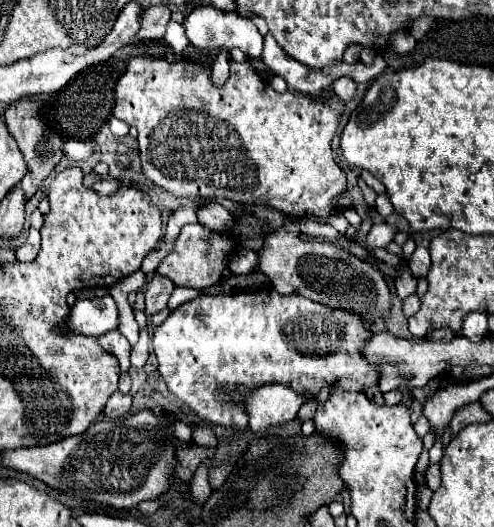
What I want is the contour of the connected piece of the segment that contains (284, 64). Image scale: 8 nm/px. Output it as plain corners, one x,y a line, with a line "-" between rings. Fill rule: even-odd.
271,33
265,37
265,49
263,49
261,59
265,61
265,65
267,65
275,75
279,75
279,77
283,77
283,79
287,81
289,89
299,91
299,93
303,93
303,95
317,95
317,93
321,93
323,89
327,89
335,79
339,79
339,77
343,77
343,75
349,75
349,77
353,77
353,79
355,79
355,75
357,75
357,83
369,83
369,81
373,81
375,77
379,77
379,75
387,69
387,63
385,63
385,59
383,59
381,55
377,55
375,61
373,61
373,65
369,65
369,67
363,65
363,63
349,65
349,63
343,63
343,61
341,61
341,63
331,65
331,67
327,67
327,69
311,69
311,67
307,67
307,65
299,65
299,61
295,61
293,57
289,57
289,55
277,45
277,41
273,39

